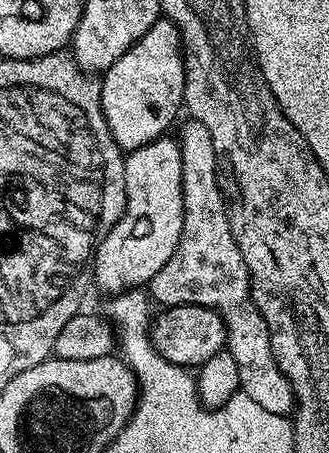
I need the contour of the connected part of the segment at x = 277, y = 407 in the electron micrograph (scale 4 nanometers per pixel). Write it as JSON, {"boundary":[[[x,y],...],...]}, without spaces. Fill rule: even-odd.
{"boundary":[[[193,119],[183,120],[182,134],[177,134],[176,140],[182,146],[182,194],[184,195],[184,227],[180,235],[180,243],[176,247],[176,251],[172,255],[172,259],[168,259],[168,263],[164,263],[164,267],[160,267],[160,271],[156,271],[156,275],[149,283],[148,293],[155,302],[159,301],[159,306],[169,307],[171,305],[199,305],[200,307],[208,307],[216,310],[224,319],[224,327],[226,328],[226,348],[230,352],[232,358],[239,367],[239,390],[248,395],[250,399],[255,400],[260,407],[264,407],[264,411],[272,411],[272,415],[280,415],[281,417],[290,417],[296,406],[294,404],[294,392],[288,383],[288,379],[280,371],[280,367],[276,363],[276,359],[272,355],[272,347],[270,346],[270,332],[268,331],[268,323],[264,323],[264,315],[260,315],[260,311],[251,302],[250,299],[250,276],[248,275],[248,267],[244,263],[244,255],[240,255],[240,247],[236,247],[236,239],[232,239],[232,227],[228,223],[228,211],[226,210],[226,197],[222,193],[220,184],[220,170],[218,167],[218,156],[212,147],[212,139],[208,135],[208,127],[204,127],[204,123]]]}

